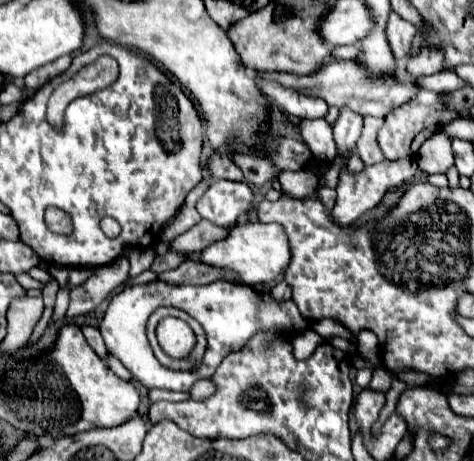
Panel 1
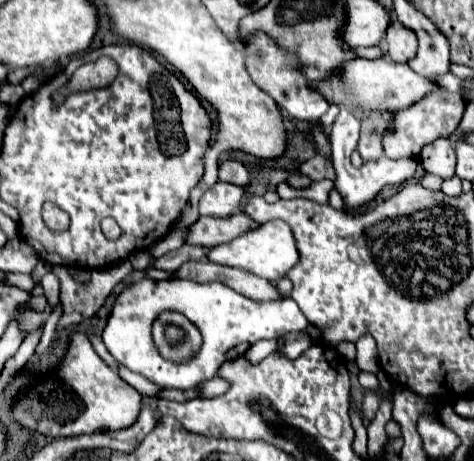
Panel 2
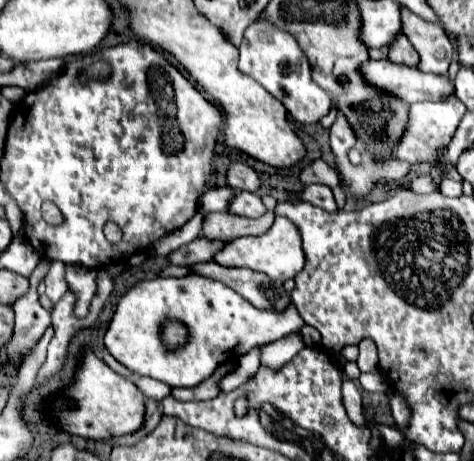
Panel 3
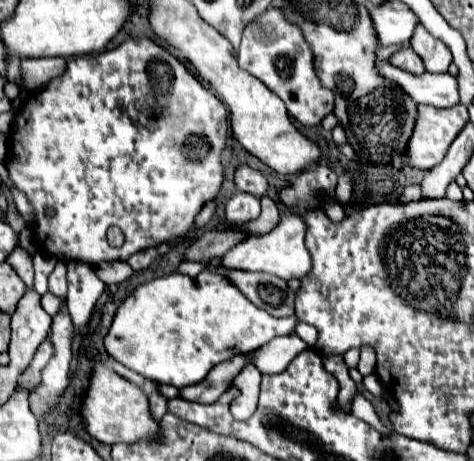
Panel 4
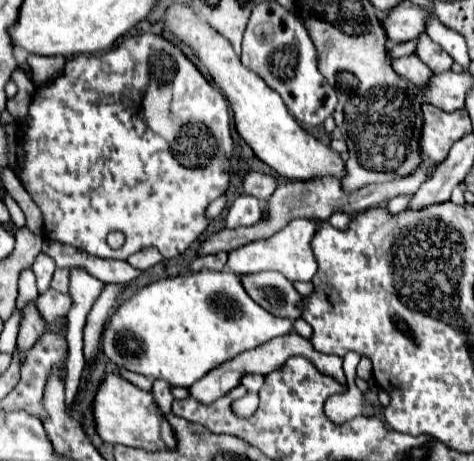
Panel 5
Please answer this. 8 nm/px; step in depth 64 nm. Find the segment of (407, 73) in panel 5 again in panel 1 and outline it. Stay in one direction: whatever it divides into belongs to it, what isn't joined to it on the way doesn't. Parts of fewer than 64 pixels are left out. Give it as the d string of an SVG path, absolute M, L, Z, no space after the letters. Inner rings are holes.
M392 12L388 18L388 24L386 24L386 36L388 36L388 44L392 48L394 58L396 60L408 58L412 40L416 36L416 28L412 24L408 24L406 20L400 20L400 16L396 16L396 12Z

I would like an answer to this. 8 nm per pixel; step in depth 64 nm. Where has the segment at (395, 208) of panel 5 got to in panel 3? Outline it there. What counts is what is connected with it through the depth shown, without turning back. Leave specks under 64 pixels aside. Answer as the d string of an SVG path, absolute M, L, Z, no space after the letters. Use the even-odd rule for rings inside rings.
M420 176L416 180L412 180L408 184L408 188L416 194L428 194L428 192L436 192L436 188L432 188L432 184L428 184L428 176Z

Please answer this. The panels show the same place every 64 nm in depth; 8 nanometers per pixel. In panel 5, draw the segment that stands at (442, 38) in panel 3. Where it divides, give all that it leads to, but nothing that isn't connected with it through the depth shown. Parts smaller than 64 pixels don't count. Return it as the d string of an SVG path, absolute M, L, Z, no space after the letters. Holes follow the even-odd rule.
M424 34L424 36L418 38L416 54L418 54L418 58L420 58L434 74L448 72L450 66L454 64L452 56L450 56L448 52L444 52L436 42L432 42L432 40L428 38L428 34Z

